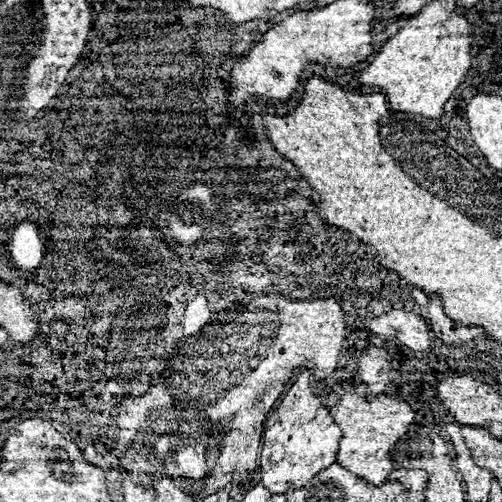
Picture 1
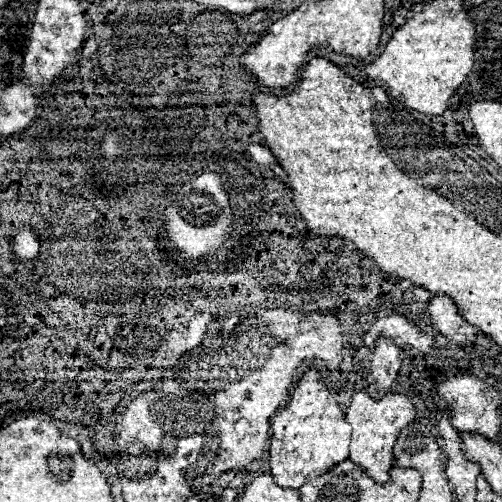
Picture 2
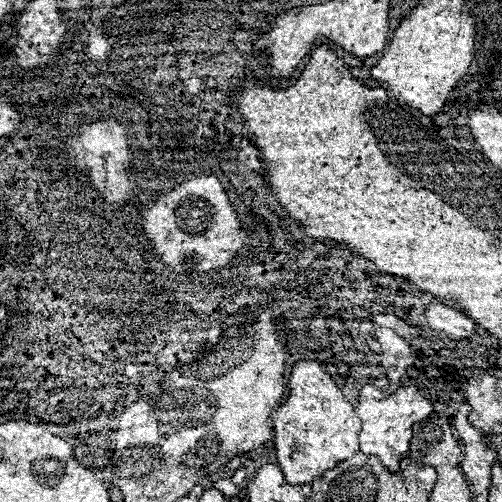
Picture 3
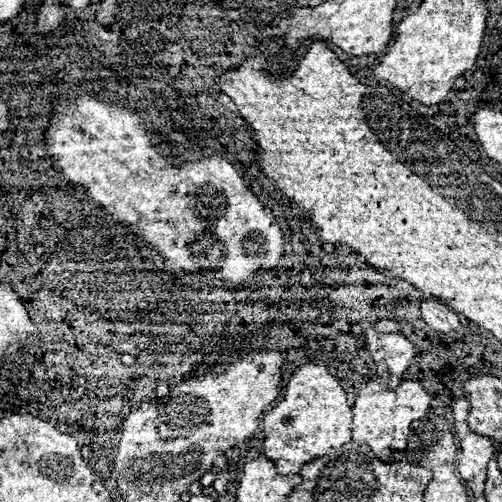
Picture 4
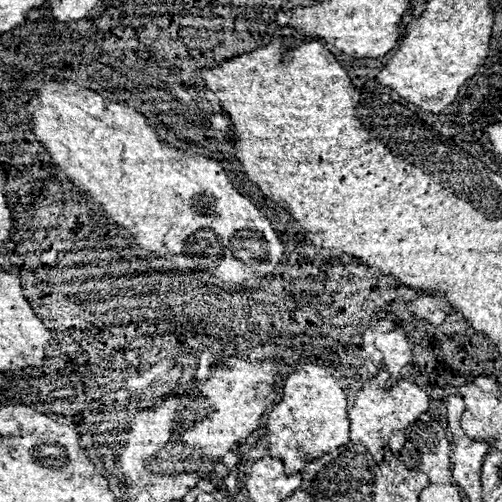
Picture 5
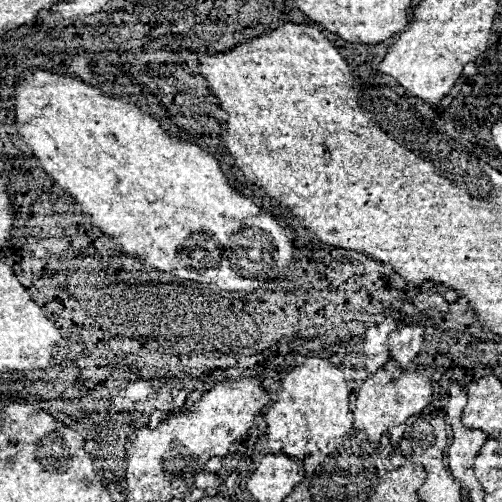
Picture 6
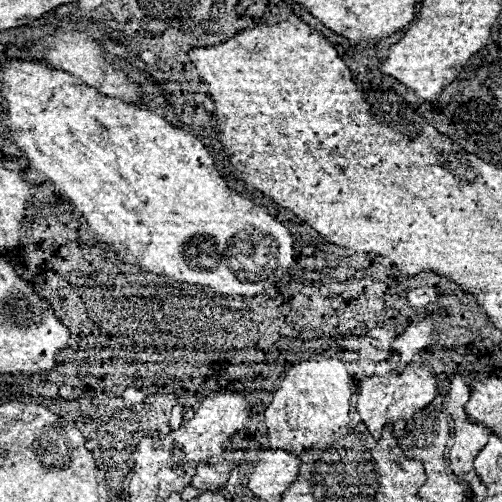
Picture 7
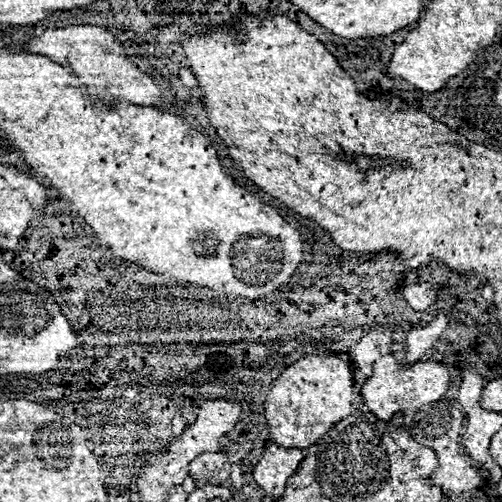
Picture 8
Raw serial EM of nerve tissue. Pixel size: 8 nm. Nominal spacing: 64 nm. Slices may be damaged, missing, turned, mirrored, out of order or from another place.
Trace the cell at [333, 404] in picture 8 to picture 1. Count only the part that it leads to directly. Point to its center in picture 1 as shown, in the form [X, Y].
[296, 442]

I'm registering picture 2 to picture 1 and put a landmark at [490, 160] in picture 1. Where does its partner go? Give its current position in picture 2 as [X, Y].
[494, 161]

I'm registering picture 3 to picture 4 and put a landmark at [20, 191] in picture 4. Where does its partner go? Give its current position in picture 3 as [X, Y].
[18, 180]

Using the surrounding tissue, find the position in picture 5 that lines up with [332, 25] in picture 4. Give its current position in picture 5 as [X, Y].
[332, 31]

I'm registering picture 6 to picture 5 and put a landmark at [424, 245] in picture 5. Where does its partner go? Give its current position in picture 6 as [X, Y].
[429, 246]

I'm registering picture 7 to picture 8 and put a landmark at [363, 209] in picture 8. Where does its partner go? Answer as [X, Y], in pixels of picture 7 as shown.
[350, 207]

